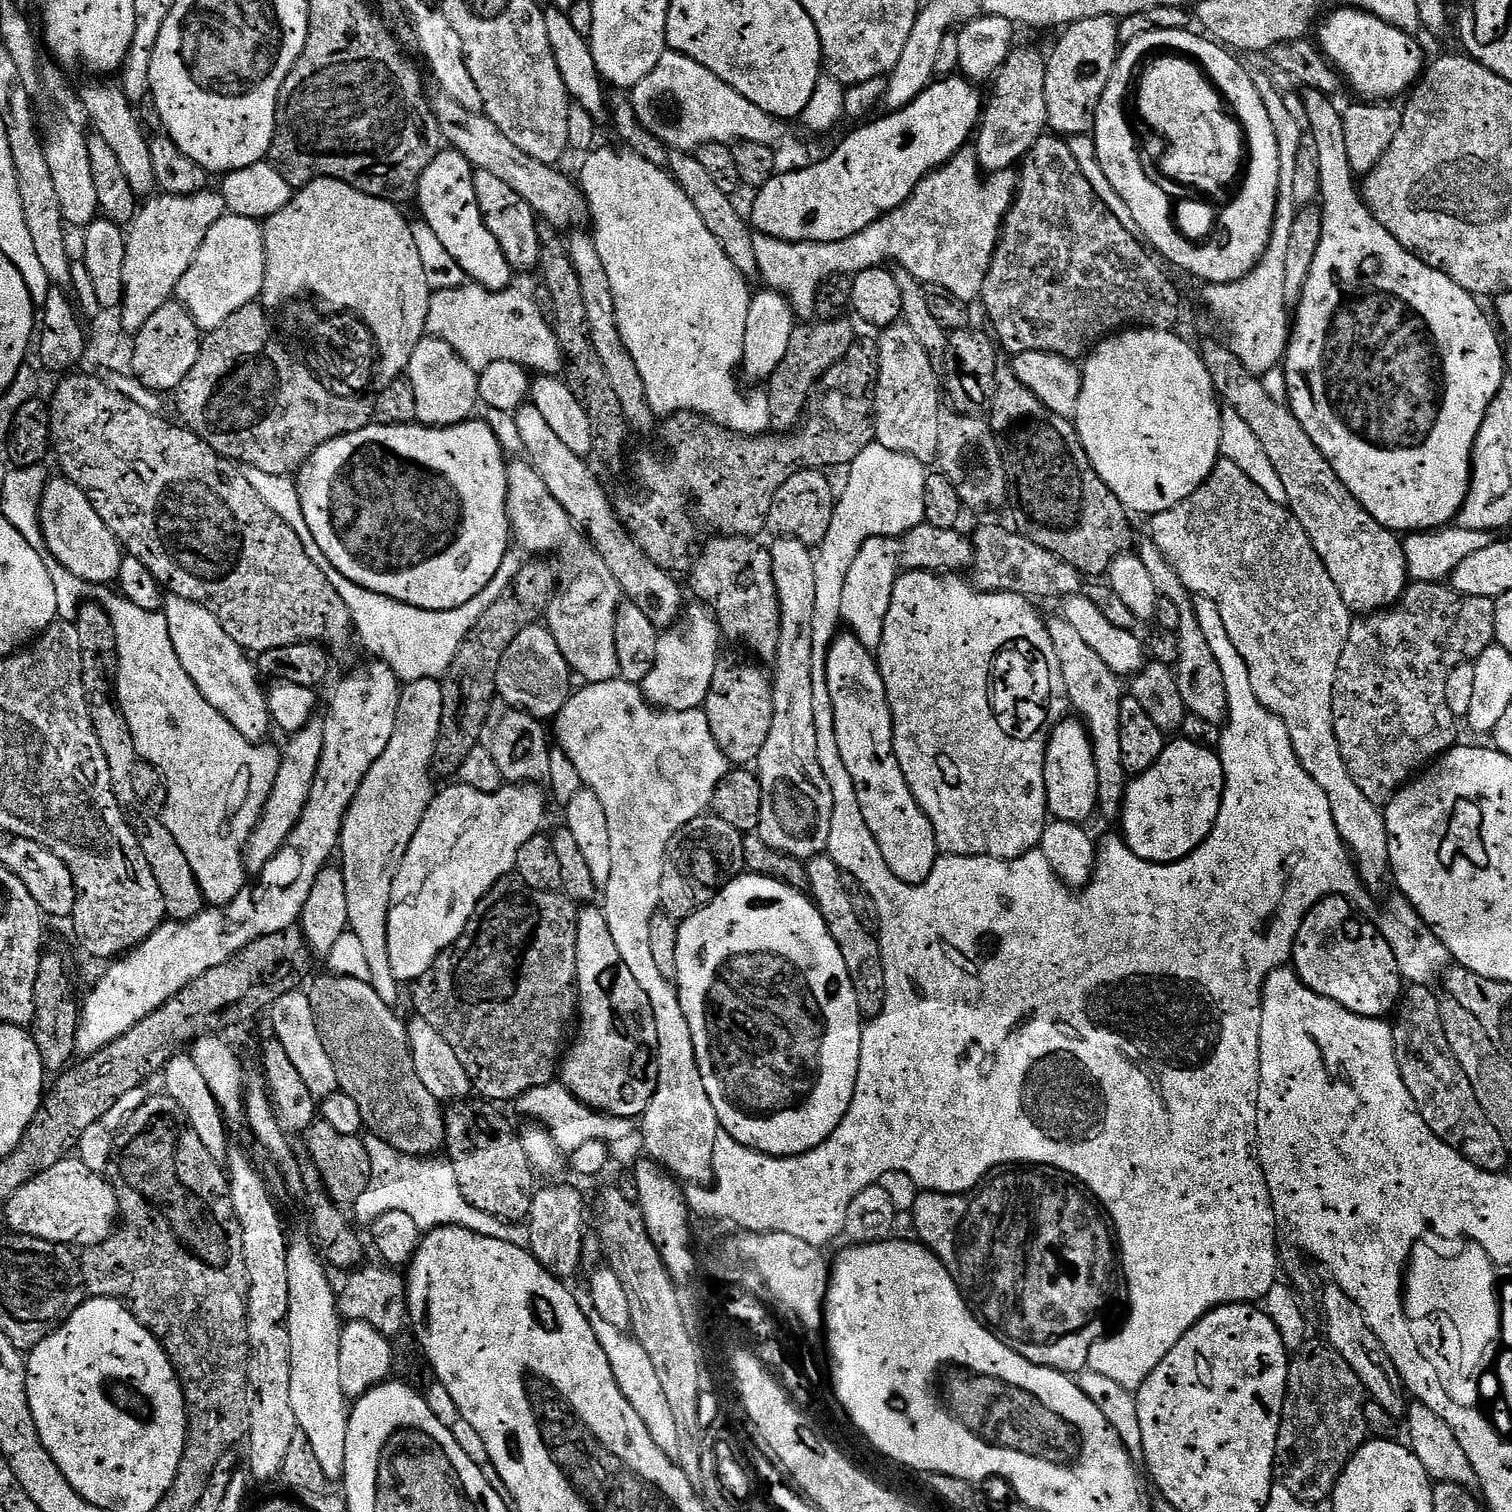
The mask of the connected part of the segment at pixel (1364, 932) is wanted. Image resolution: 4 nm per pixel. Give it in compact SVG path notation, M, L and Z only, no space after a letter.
M1329 896L1327 900L1321 900L1308 911L1296 936L1292 940L1290 964L1304 987L1311 992L1317 992L1340 1004L1348 1012L1359 1016L1387 1017L1387 1012L1396 1004L1396 999L1401 999L1402 978L1394 963L1394 956L1390 946L1385 942L1379 931L1370 923L1363 924L1356 917L1357 909L1342 896Z

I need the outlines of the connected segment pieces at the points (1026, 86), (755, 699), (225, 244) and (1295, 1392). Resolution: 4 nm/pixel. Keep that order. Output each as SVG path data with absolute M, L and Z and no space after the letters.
M1013 49L1007 59L1004 60L1003 66L999 68L993 77L992 96L985 103L981 121L976 132L976 148L974 155L977 165L987 173L997 171L1007 171L1011 169L1014 162L1019 163L1024 156L1031 151L1033 145L1041 139L1043 131L1047 127L1047 112L1044 110L1044 88L1045 88L1045 70L1047 61L1045 57L1040 56L1034 50Z
M717 667L702 711L706 717L708 733L714 738L729 765L748 766L755 761L770 728L771 696L772 686L767 675L764 677L752 668Z
M225 214L204 235L204 241L174 285L174 296L188 307L187 315L200 330L222 326L238 310L259 297L264 280L264 231L261 221Z
M1307 1334L1307 1336L1300 1340L1283 1340L1284 1350L1288 1354L1288 1370L1286 1373L1286 1379L1288 1379L1288 1384L1286 1380L1286 1387L1284 1390L1284 1404L1283 1404L1283 1414L1280 1417L1279 1434L1276 1439L1276 1462L1280 1465L1280 1468L1284 1474L1284 1482L1286 1484L1287 1490L1295 1497L1294 1500L1305 1505L1317 1505L1323 1503L1326 1499L1331 1497L1332 1489L1336 1485L1336 1480L1342 1473L1345 1465L1348 1464L1348 1460L1353 1454L1365 1444L1371 1438L1386 1438L1389 1436L1399 1435L1402 1431L1402 1425L1404 1423L1404 1417L1407 1415L1408 1407L1412 1400L1412 1396L1408 1391L1406 1385L1404 1385L1403 1380L1400 1378L1393 1377L1389 1374L1392 1363L1394 1360L1390 1358L1390 1354L1386 1353L1386 1348L1384 1344L1380 1342L1377 1336L1371 1339L1360 1339L1358 1344L1358 1339L1345 1339L1334 1340L1329 1338L1327 1334L1320 1334L1320 1336L1314 1336L1314 1334Z

